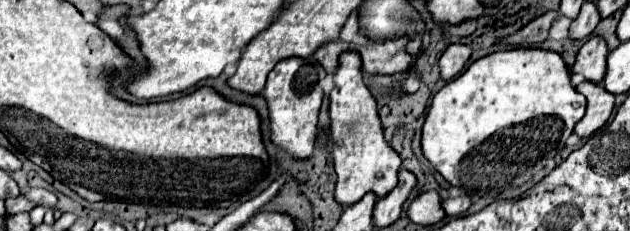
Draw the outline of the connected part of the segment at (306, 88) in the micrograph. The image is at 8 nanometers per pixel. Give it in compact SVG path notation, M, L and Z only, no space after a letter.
M288 57L278 61L278 65L270 71L264 97L270 107L270 131L272 141L292 153L294 157L306 159L314 151L316 139L316 125L318 125L318 111L322 105L322 79L326 77L326 69L314 61L314 57Z

